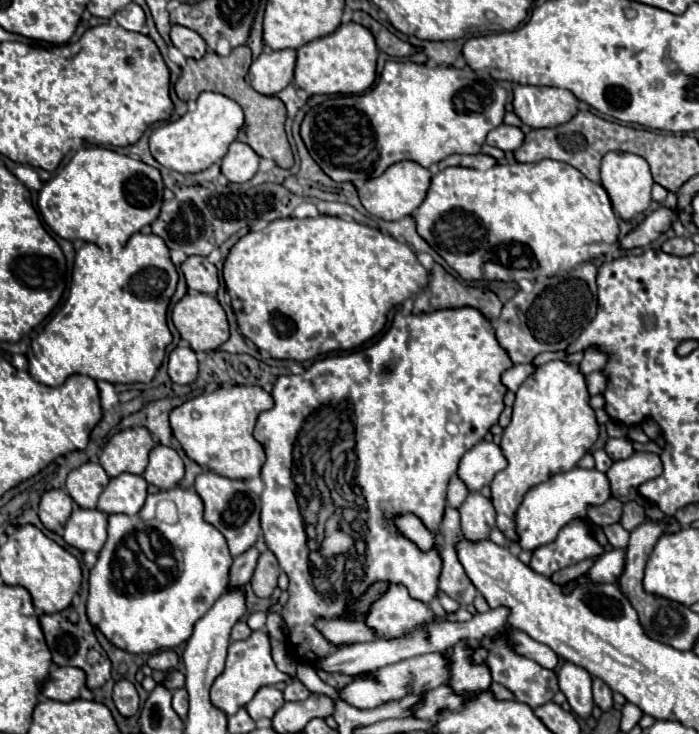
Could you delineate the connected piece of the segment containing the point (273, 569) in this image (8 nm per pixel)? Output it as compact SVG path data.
M270 550L264 552L264 554L260 554L258 566L256 566L254 576L250 580L254 594L260 596L260 598L270 598L272 596L272 590L276 588L278 572L280 572L280 566L278 566L276 556Z

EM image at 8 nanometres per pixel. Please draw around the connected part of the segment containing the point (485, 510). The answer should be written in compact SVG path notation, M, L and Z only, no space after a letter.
M470 492L458 510L462 518L464 538L468 540L488 538L496 520L496 512L488 498L484 498L480 492Z

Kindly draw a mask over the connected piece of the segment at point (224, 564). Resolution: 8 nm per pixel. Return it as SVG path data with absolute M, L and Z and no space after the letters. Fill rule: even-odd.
M172 488L150 494L146 504L136 516L110 514L108 516L108 540L98 552L98 562L90 570L90 594L86 602L86 614L94 628L98 628L108 642L130 654L154 654L162 648L176 648L192 634L194 622L202 618L208 608L228 590L232 556L226 540L218 528L204 520L204 502L194 490ZM160 500L172 500L178 506L180 520L166 524L156 518L156 504Z

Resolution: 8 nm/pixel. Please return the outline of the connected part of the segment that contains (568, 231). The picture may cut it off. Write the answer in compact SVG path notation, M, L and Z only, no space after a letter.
M540 160L540 162L534 162L534 164L518 164L516 162L516 164L506 164L506 166L504 164L496 164L490 170L474 170L474 168L462 168L462 166L440 170L436 176L432 176L428 194L426 194L424 202L418 206L418 210L414 214L414 220L416 220L416 226L418 226L418 234L448 262L450 268L454 268L466 280L482 280L482 278L486 278L486 280L516 282L516 280L522 280L522 278L536 280L540 276L554 276L554 274L566 272L566 270L570 270L570 268L574 268L574 266L578 266L582 262L588 262L592 258L604 256L616 244L618 234L620 234L618 218L614 214L610 196L604 190L604 186L588 180L574 166L564 164L564 162L556 162L556 160Z

